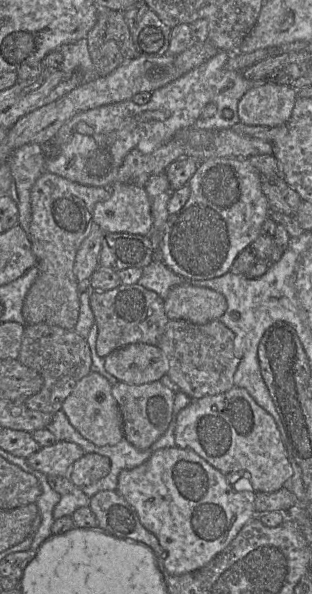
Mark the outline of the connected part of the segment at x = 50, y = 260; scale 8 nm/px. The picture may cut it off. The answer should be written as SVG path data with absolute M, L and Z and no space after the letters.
M47 171L34 183L30 193L29 239L37 261L38 276L27 293L22 307L26 325L45 323L70 330L75 328L80 308L78 280L73 271L76 253L91 231L94 206L98 202L108 200L110 196L111 188L81 185Z

